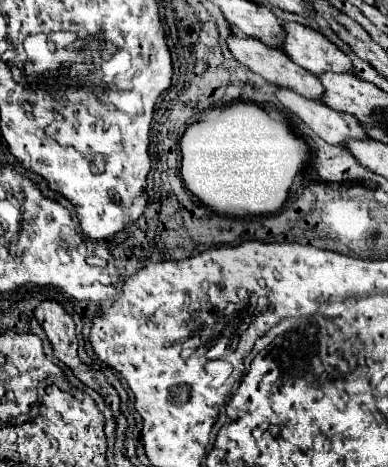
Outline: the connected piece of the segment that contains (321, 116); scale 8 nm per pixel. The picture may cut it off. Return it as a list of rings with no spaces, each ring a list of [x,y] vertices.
[[[278,88],[276,96],[292,114],[302,118],[328,144],[346,146],[346,142],[354,138],[368,140],[362,124],[350,114],[336,112],[326,104],[298,96],[296,92],[290,92],[286,88]]]

